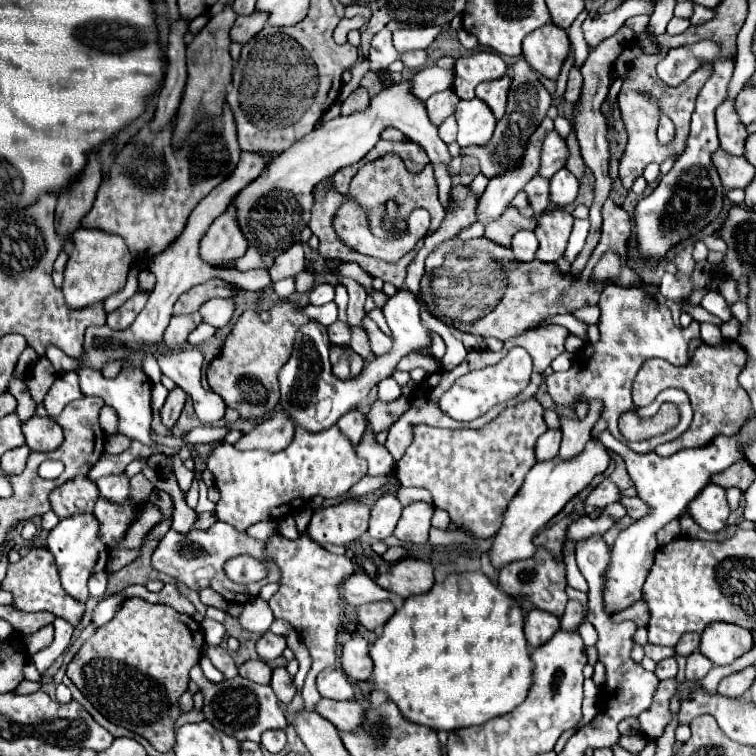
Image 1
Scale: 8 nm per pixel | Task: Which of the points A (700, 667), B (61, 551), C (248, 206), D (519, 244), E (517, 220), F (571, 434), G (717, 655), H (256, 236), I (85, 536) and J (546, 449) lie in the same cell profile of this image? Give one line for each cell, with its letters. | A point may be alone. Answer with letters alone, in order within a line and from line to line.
A
B I
C H
D
E
F
G
J

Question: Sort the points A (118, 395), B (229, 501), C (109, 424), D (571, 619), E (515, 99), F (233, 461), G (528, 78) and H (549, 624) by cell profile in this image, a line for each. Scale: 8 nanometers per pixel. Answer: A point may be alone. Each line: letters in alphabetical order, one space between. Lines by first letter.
A
B F
C
D
E G
H

